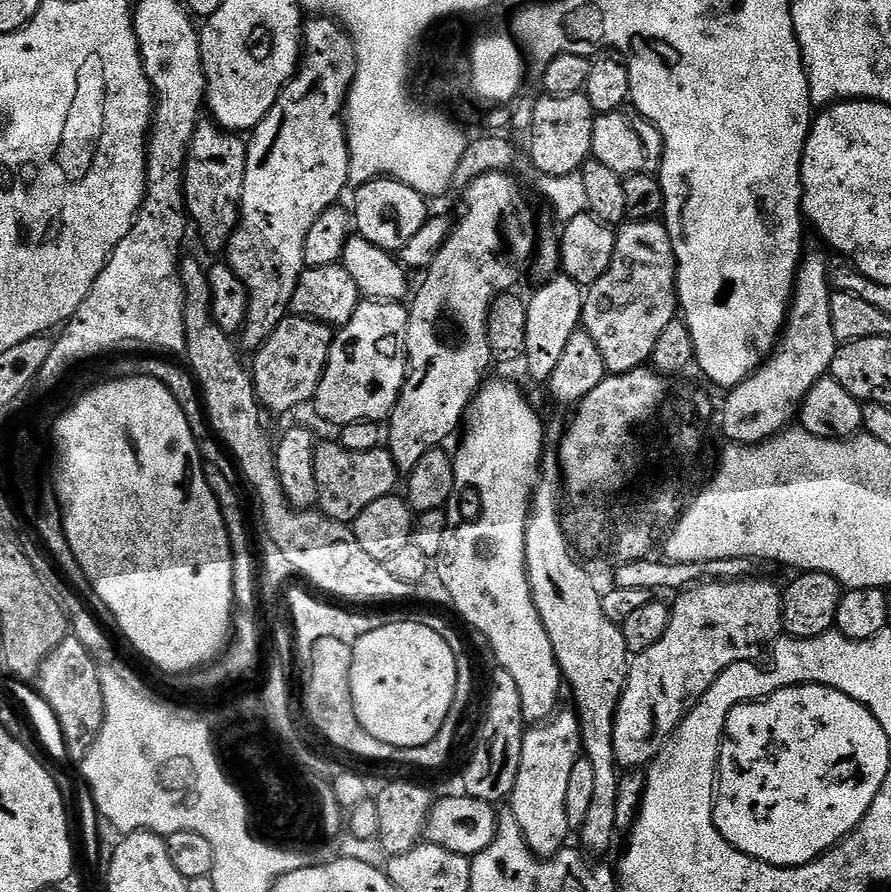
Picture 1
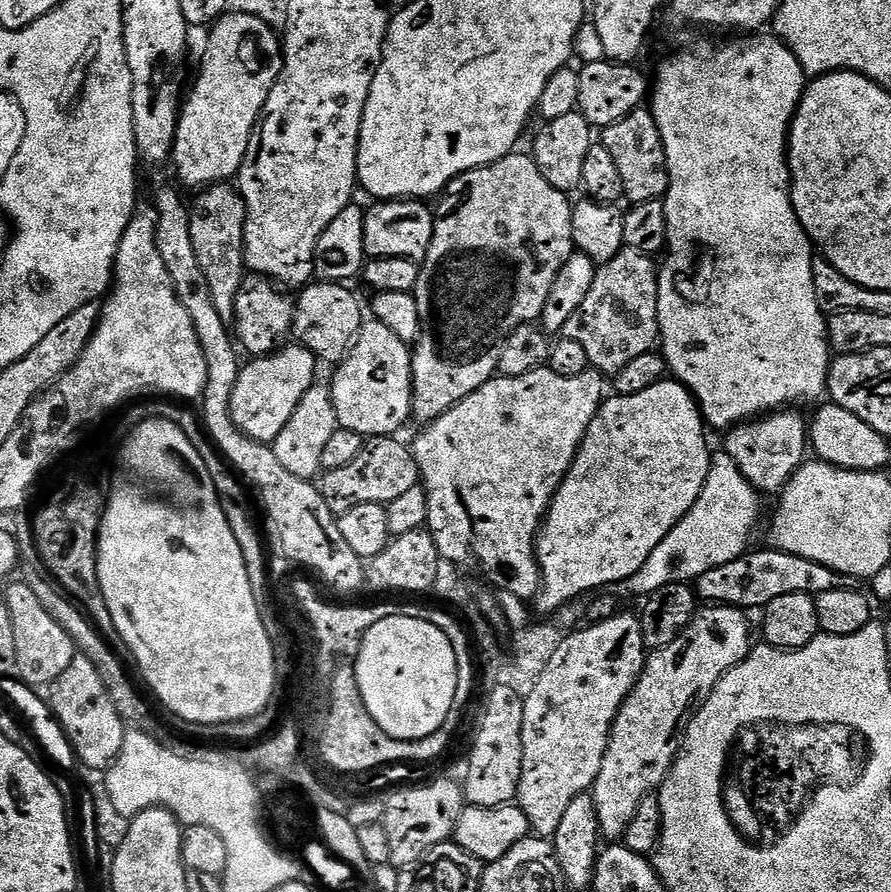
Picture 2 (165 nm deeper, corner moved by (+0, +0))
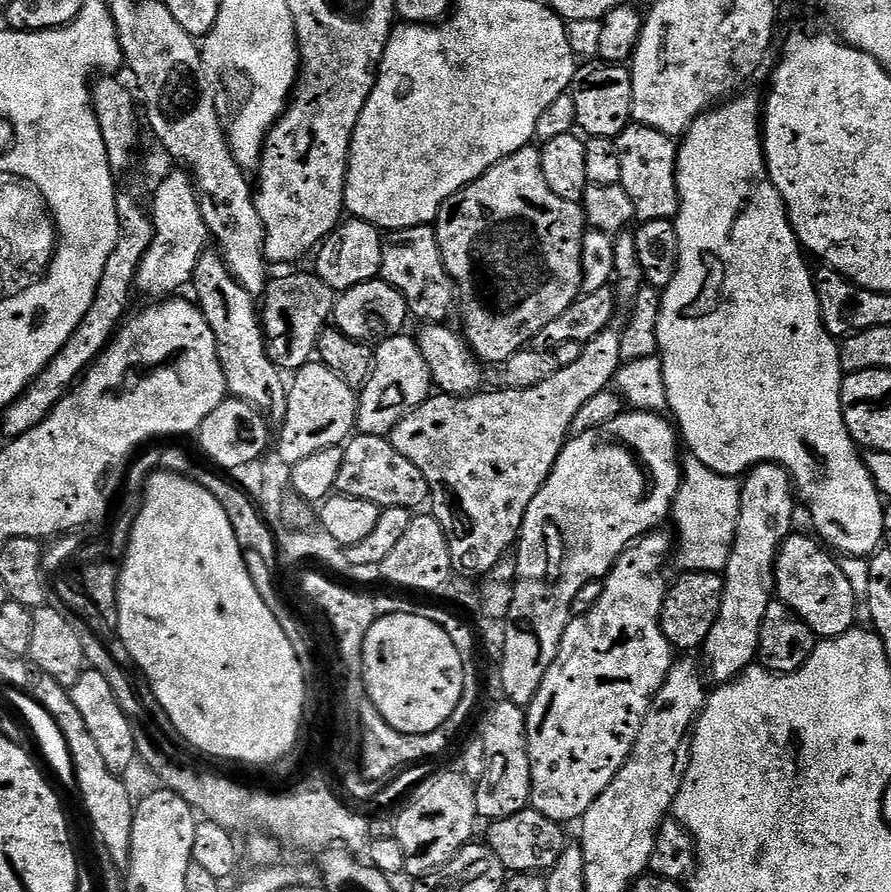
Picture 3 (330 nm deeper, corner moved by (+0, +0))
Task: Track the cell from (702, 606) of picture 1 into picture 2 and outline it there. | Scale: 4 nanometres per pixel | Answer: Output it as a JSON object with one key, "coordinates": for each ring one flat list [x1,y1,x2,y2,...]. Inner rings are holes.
{"coordinates":[[725,604,701,607,681,636,674,638,670,646,655,649,645,659,638,682,630,690,626,702,612,723,608,749,602,758,602,770,598,770,596,783,590,789,598,810,600,831,605,841,616,842,623,837,641,802,653,795,668,776,672,761,680,750,681,734,688,731,688,724,696,715,697,707,712,693,716,683,731,668,742,663,752,651,754,647,752,628,744,616,747,615,741,609,731,608]]}

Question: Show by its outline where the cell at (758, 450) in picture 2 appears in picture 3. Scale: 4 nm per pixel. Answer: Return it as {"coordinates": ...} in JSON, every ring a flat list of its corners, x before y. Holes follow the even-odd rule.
{"coordinates":[[757,464,743,477,736,533,730,558,722,573,722,606,702,645,707,675,712,675,717,685,736,679,747,668,753,667,757,659,762,618,766,618,766,606,770,606,774,599,778,557,785,547,784,539,792,532,796,508,798,500,794,495,794,481,780,464]]}

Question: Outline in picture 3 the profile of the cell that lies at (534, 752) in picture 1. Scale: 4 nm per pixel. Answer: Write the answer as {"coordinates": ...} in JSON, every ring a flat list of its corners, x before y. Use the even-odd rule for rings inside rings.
{"coordinates":[[653,530,648,535,640,537,631,548,627,548,616,559,616,565,612,567,611,572,603,579,604,589,596,605,584,616,578,616,568,621,568,629,564,631,564,637,558,646,558,654,554,658,550,670,546,670,546,678,542,678,532,703,527,705,528,753,532,763,532,799,530,804,531,807,535,808,537,812,541,812,546,818,557,822,565,822,564,820,579,821,586,814,586,810,590,810,590,806,594,801,604,793,606,786,610,786,610,782,614,782,618,770,622,770,622,766,638,738,638,730,642,730,642,722,650,710,652,697,664,685,664,679,667,678,668,672,673,666,674,649,660,629,660,611,664,605,664,593,666,591,664,563,670,560,670,553,674,548,673,537,669,533,668,536,664,533,664,530]]}

